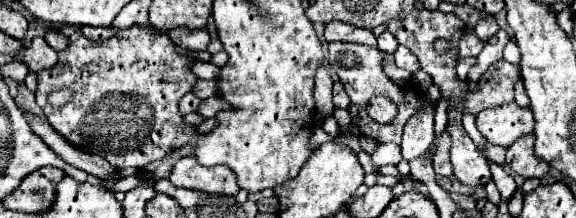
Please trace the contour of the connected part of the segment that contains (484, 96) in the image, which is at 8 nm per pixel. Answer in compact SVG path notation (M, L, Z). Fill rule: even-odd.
M497 61L479 79L479 91L471 91L463 101L467 113L477 115L479 111L497 105L511 103L515 99L515 83L519 81L519 65Z

